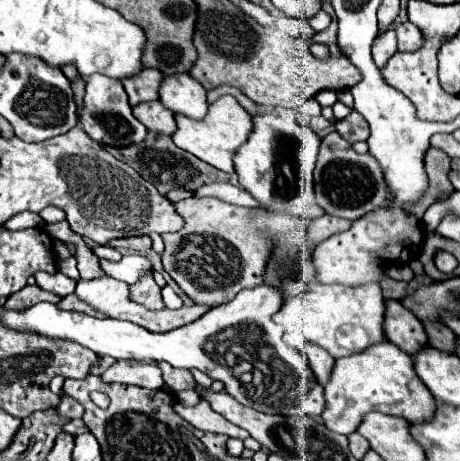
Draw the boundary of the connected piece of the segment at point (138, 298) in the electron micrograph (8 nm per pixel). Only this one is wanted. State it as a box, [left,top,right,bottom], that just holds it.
[129,274,165,310]

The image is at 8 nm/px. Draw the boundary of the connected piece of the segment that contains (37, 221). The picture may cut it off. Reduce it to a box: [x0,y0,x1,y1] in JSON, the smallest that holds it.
[5,212,45,230]

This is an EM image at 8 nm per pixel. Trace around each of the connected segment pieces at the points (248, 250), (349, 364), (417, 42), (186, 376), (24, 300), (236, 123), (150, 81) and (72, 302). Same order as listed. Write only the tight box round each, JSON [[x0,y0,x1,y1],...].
[[163,198,291,308],[321,340,435,436],[395,22,423,52],[157,362,197,392],[5,286,61,310],[171,96,253,172],[123,68,163,106],[57,294,107,318]]

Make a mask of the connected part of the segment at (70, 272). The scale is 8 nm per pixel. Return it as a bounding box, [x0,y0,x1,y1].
[57,256,80,280]

